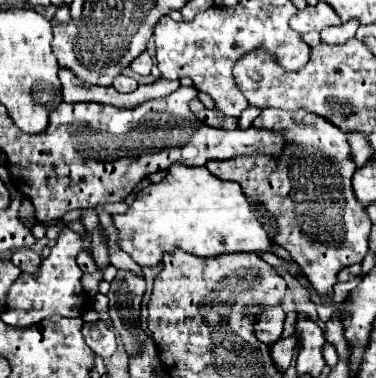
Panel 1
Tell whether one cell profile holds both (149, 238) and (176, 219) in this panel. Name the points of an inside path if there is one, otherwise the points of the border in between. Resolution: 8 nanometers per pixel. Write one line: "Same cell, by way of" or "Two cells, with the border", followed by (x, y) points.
Same cell, by way of (162, 225)

